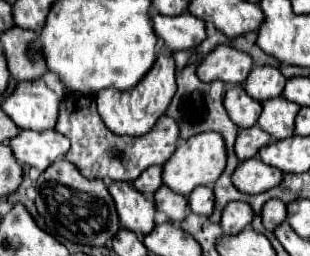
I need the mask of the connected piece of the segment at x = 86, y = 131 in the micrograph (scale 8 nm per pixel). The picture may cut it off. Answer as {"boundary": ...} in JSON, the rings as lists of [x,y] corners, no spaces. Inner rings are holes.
{"boundary":[[[67,93],[63,97],[61,113],[55,129],[69,137],[71,149],[65,155],[65,159],[77,165],[83,177],[87,179],[109,177],[113,181],[133,181],[147,167],[163,165],[177,147],[177,137],[179,137],[177,123],[167,115],[161,117],[161,121],[157,121],[157,125],[149,133],[145,133],[145,137],[117,137],[115,133],[109,133],[109,129],[105,129],[105,123],[97,113],[95,99],[91,95],[81,95],[81,93],[71,93],[71,95]]]}

